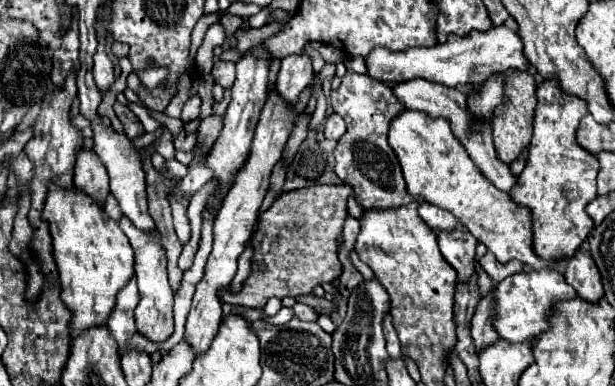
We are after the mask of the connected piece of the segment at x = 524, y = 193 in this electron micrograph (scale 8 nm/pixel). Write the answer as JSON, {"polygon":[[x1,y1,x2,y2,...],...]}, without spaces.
{"polygon":[[554,79,544,81,538,87,536,99,538,105,534,111,528,161,524,171,518,175,518,183,510,189,510,197,532,213,536,255,544,261,560,261,570,259,594,227,586,213,586,205,596,197,598,161,592,153,578,147,574,135,580,119,588,113,586,103,562,93]]}

